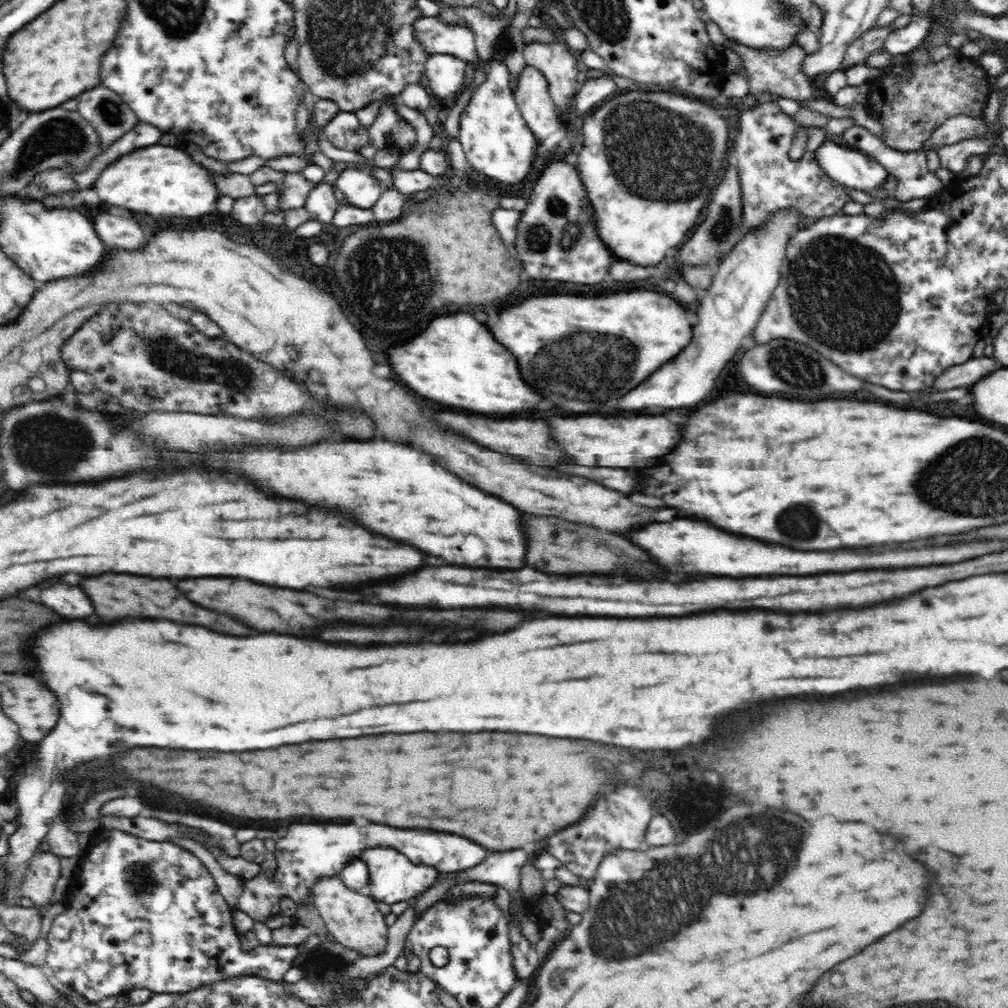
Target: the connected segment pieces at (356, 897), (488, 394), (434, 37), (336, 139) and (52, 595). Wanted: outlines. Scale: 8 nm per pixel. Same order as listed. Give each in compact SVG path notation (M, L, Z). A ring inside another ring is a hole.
M338 874L332 878L322 878L314 886L312 901L324 921L326 933L334 936L335 942L358 952L364 957L374 957L384 954L388 948L389 927L384 921L384 915L376 907L372 897L360 895L358 891L348 889L346 883Z
M452 314L432 320L414 340L392 346L390 362L406 386L446 406L488 416L538 410L530 408L538 396L518 380L518 368L514 368L514 360L510 360L510 352L496 340L490 340L490 332L470 314Z
M422 16L412 26L420 43L431 55L452 55L466 61L466 64L480 62L475 36L468 25L440 22L435 16Z
M340 110L322 128L322 134L340 150L358 151L362 146L369 144L368 129L360 124L355 112Z
M68 584L42 588L40 602L44 602L48 608L56 610L62 616L90 616L94 612L94 608L90 608L90 600L82 596L82 588Z

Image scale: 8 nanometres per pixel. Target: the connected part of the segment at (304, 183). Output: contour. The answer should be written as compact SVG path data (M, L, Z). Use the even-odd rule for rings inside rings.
M286 172L281 184L280 211L303 208L314 186L316 183L310 182L301 172Z

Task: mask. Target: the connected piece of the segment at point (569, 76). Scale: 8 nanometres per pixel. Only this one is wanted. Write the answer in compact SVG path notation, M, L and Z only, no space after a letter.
M564 41L526 44L523 48L526 64L540 70L548 81L548 92L560 113L570 108L570 98L578 92L577 54Z

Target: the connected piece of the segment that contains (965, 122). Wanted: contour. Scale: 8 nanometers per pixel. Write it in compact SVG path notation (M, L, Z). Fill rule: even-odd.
M958 115L947 118L936 130L932 131L928 140L938 150L941 146L960 142L964 138L986 138L986 124L980 117Z

